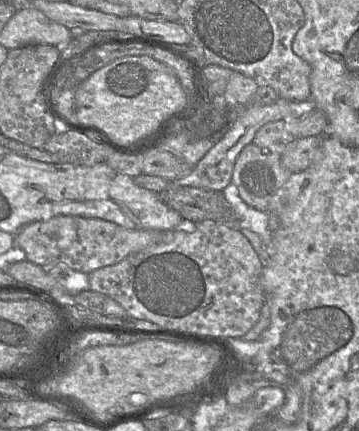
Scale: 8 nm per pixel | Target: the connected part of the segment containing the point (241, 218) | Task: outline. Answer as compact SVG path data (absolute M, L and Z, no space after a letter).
M232 181L222 190L222 192L226 200L234 208L236 212L236 220L221 224L238 230L249 229L257 233L265 242L267 259L270 244L268 234L271 232L268 228L268 213L255 209L245 203L239 196L238 189Z

